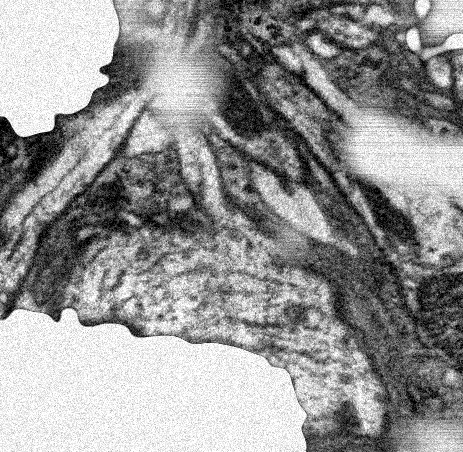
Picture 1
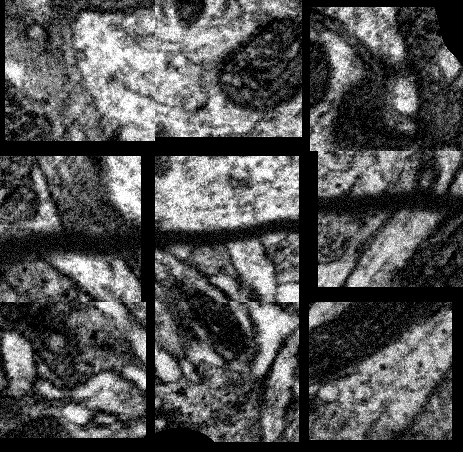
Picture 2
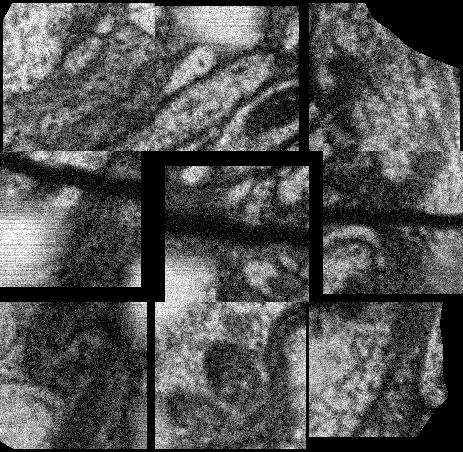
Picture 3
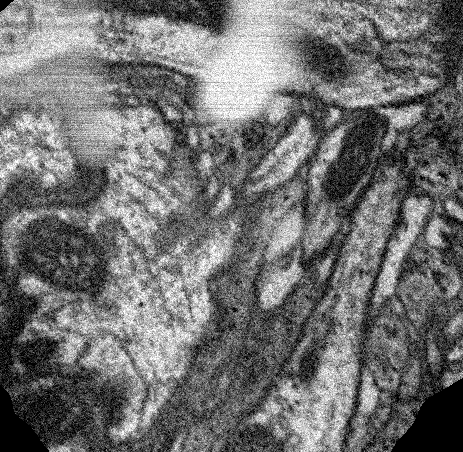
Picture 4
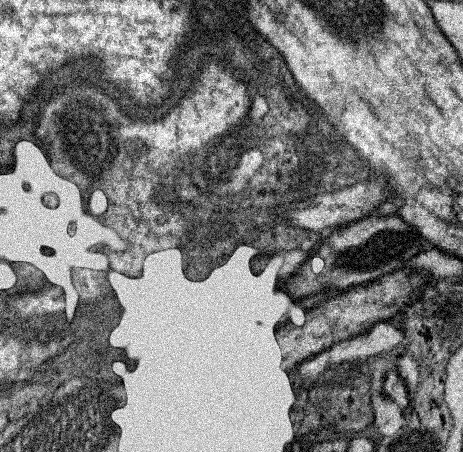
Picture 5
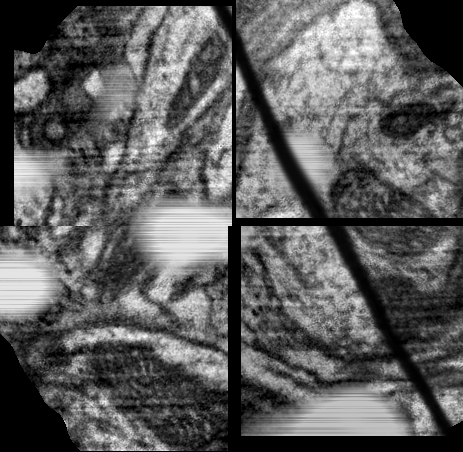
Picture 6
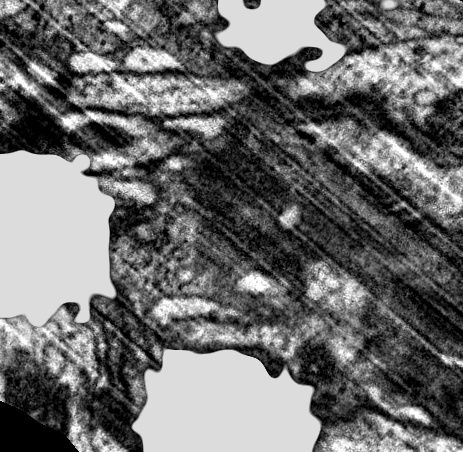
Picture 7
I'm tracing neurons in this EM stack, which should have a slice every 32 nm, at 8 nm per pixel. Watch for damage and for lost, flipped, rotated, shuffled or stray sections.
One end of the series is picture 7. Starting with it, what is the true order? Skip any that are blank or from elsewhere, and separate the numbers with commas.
7, 3, 5, 4, 1, 2, 6

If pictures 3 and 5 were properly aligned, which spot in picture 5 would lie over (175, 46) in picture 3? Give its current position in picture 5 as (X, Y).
(383, 365)

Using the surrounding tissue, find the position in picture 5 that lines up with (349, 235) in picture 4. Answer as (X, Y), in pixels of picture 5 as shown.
(313, 311)

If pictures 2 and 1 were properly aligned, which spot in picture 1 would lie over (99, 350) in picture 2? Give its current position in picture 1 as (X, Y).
(356, 71)

